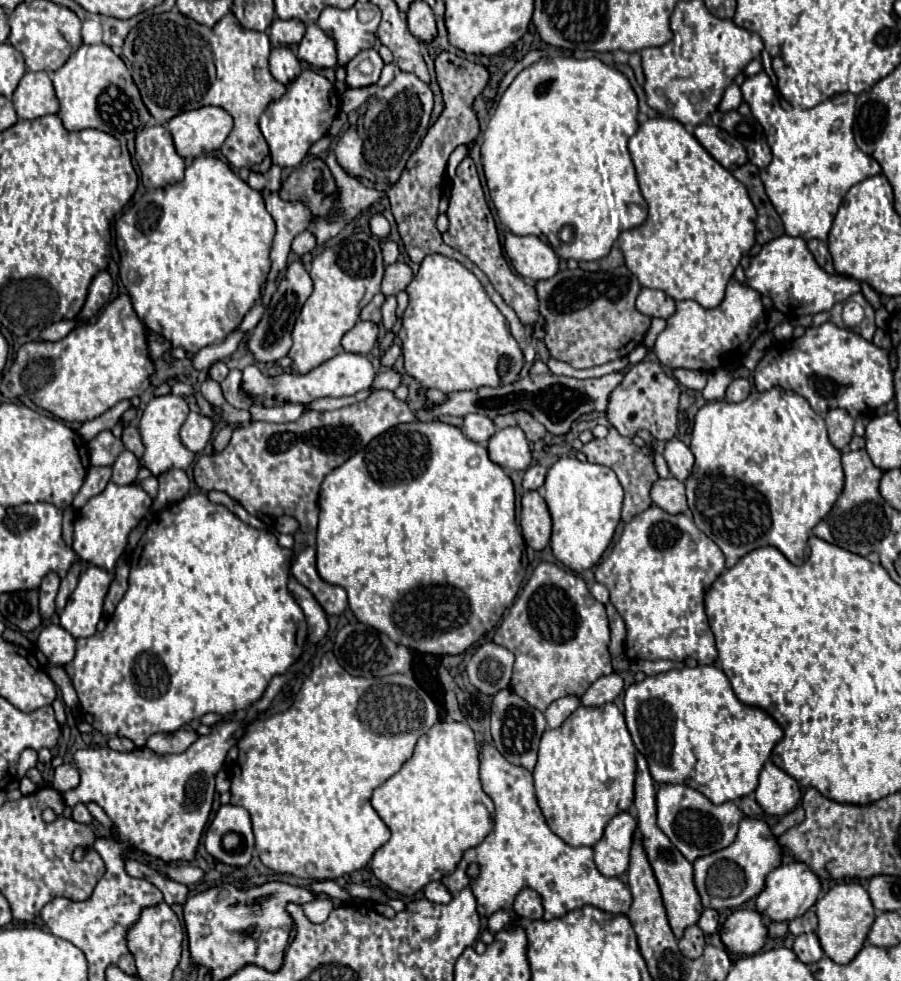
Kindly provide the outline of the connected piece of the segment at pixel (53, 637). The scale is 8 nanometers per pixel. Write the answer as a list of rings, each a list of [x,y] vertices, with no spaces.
[[[46,624],[36,640],[38,648],[44,652],[44,656],[50,660],[54,666],[68,664],[76,652],[76,642],[70,632],[66,632],[58,624]]]

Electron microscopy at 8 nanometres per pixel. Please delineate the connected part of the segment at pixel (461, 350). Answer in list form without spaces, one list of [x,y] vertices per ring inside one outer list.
[[[430,254],[422,260],[406,294],[408,308],[398,338],[402,340],[404,368],[422,386],[450,394],[518,380],[524,366],[522,350],[510,334],[508,320],[468,268],[448,256]]]

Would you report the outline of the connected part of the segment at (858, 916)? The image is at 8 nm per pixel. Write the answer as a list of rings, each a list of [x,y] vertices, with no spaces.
[[[836,884],[826,892],[824,898],[816,902],[816,916],[818,916],[818,938],[822,944],[822,950],[828,958],[832,958],[836,964],[848,964],[864,946],[864,940],[870,932],[870,926],[876,918],[876,910],[870,902],[868,892],[858,884]]]

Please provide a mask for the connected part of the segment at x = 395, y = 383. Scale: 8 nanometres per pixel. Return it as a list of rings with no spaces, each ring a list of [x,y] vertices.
[[[388,370],[388,372],[384,372],[384,374],[378,374],[378,376],[374,378],[374,384],[372,384],[372,388],[374,388],[374,390],[378,390],[378,388],[396,390],[400,384],[402,384],[402,376],[400,376],[398,372],[394,372],[394,370]]]

